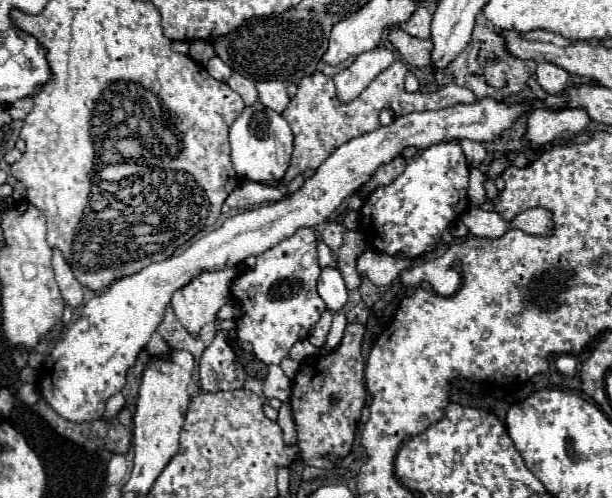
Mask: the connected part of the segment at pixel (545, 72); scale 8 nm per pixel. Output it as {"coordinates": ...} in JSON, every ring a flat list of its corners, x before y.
{"coordinates":[[539,61,535,75,537,75,539,85,551,95,563,91,571,83,569,73,565,69,561,69,561,67,557,67,555,63,549,63,549,61]]}

